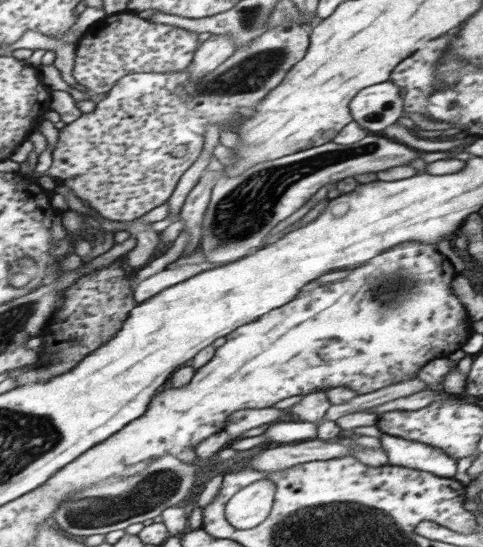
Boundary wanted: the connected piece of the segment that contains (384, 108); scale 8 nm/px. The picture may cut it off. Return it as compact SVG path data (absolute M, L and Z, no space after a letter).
M385 81L362 88L352 101L354 105L350 105L350 113L354 113L354 122L370 133L380 134L402 113L400 89L394 82Z

